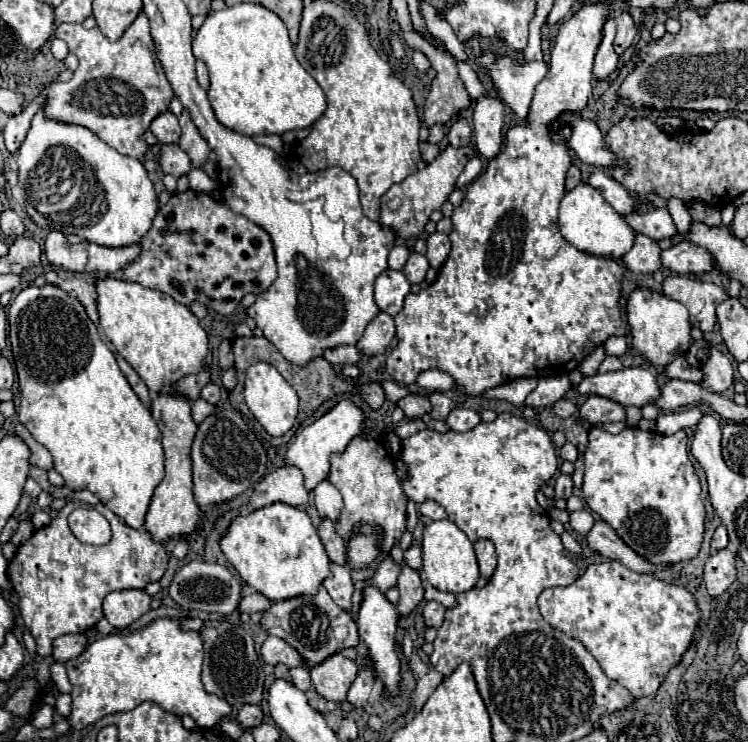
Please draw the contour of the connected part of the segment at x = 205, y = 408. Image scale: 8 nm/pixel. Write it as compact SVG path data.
M198 398L198 400L192 402L192 418L194 418L196 424L200 424L200 422L202 422L206 416L210 416L214 410L216 410L216 408L214 408L212 404L208 404L206 400L202 400L202 398Z

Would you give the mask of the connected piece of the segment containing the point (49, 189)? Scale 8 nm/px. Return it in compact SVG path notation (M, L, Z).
M42 110L32 118L32 126L26 134L26 140L16 156L20 186L26 192L26 212L36 226L46 230L64 232L64 236L76 234L82 240L104 244L108 248L124 248L138 244L148 230L158 212L158 196L154 184L148 178L144 164L136 158L124 156L106 142L102 142L88 128L56 122L44 116Z

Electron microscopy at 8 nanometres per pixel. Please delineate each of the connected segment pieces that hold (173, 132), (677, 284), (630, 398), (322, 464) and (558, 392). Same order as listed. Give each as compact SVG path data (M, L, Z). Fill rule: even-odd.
M164 112L158 118L154 118L150 132L158 138L160 144L176 144L180 140L178 118L172 112Z
M680 274L664 280L664 294L670 300L682 302L690 312L690 324L698 326L702 332L712 332L716 324L716 306L728 298L724 288Z
M622 368L618 372L594 374L576 386L578 394L604 396L622 406L644 406L660 396L656 378L646 368Z
M350 400L338 402L328 414L324 414L322 418L318 418L310 426L306 426L296 436L296 440L290 444L290 448L286 452L284 464L300 468L300 472L304 476L304 486L308 488L308 492L312 492L320 482L324 482L328 478L330 456L336 454L336 452L344 452L344 448L350 444L350 440L360 434L362 422L364 422L362 412Z
M566 374L562 376L552 376L552 378L540 378L538 386L528 394L526 406L540 408L540 406L552 406L558 402L568 390L572 388L570 380Z

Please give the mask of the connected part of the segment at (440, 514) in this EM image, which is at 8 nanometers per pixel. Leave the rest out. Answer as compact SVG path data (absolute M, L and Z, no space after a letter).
M426 500L420 504L420 510L422 510L422 516L430 518L430 520L446 520L448 514L444 512L444 508L440 504L436 504L434 500Z

